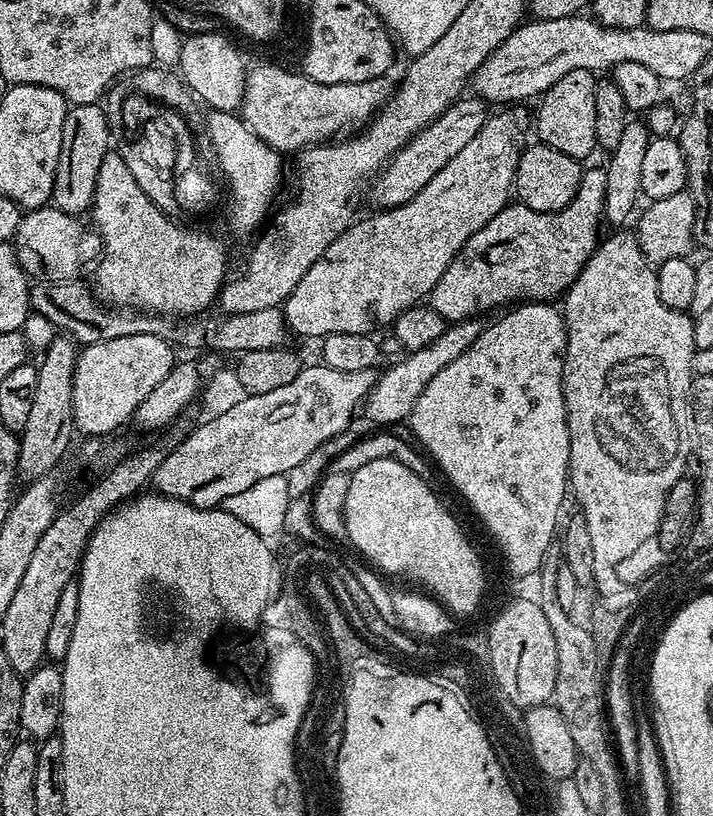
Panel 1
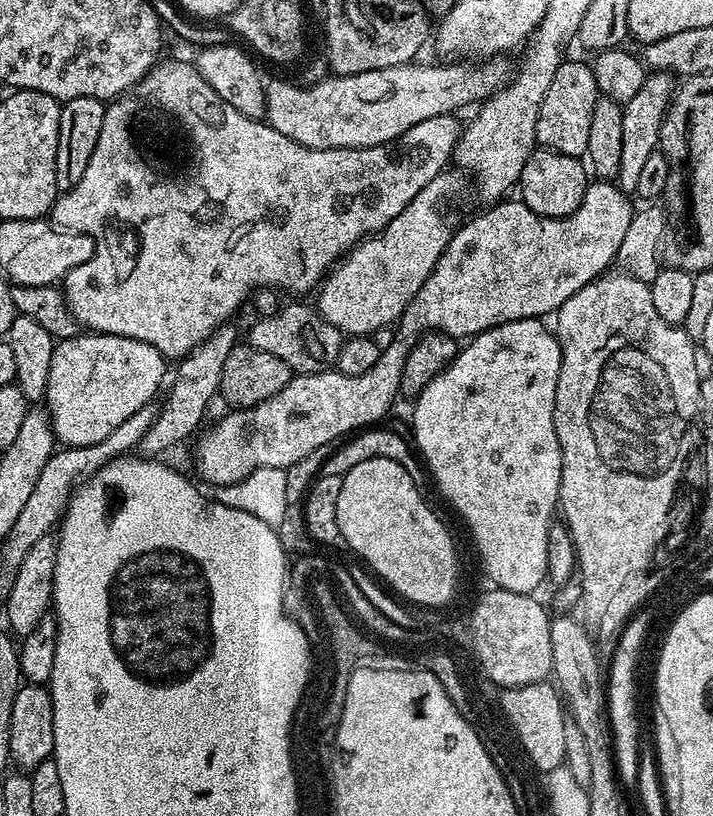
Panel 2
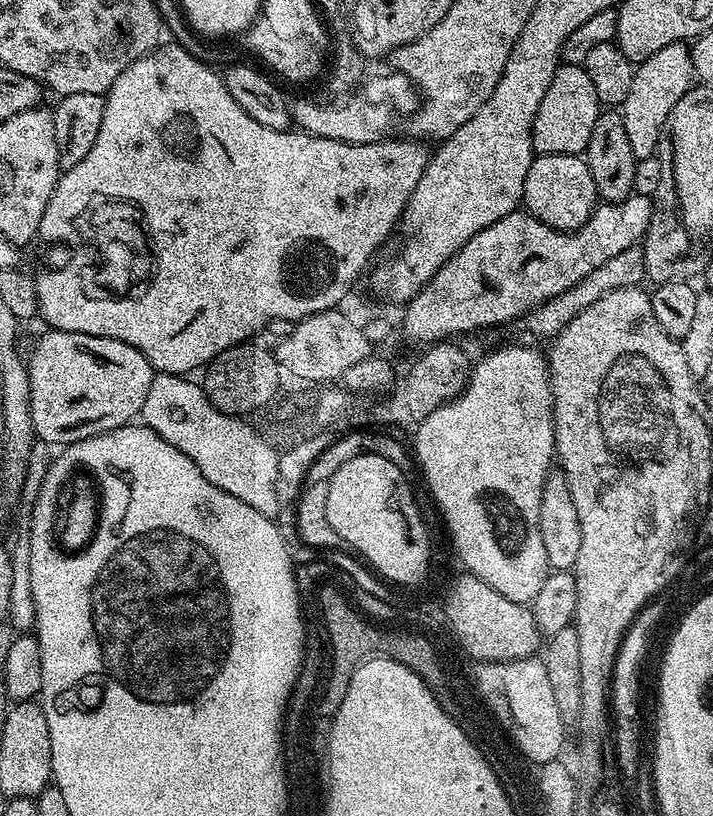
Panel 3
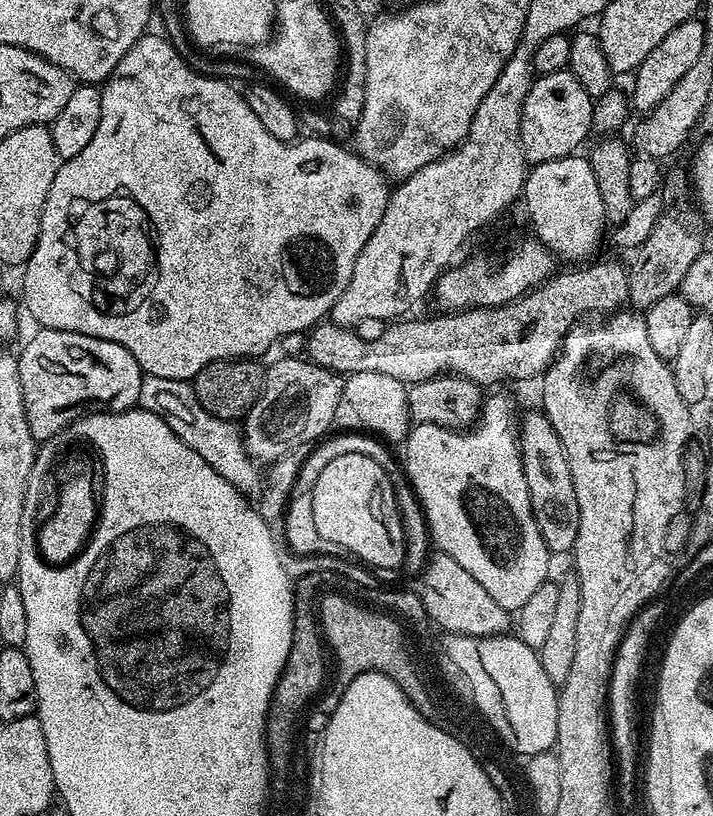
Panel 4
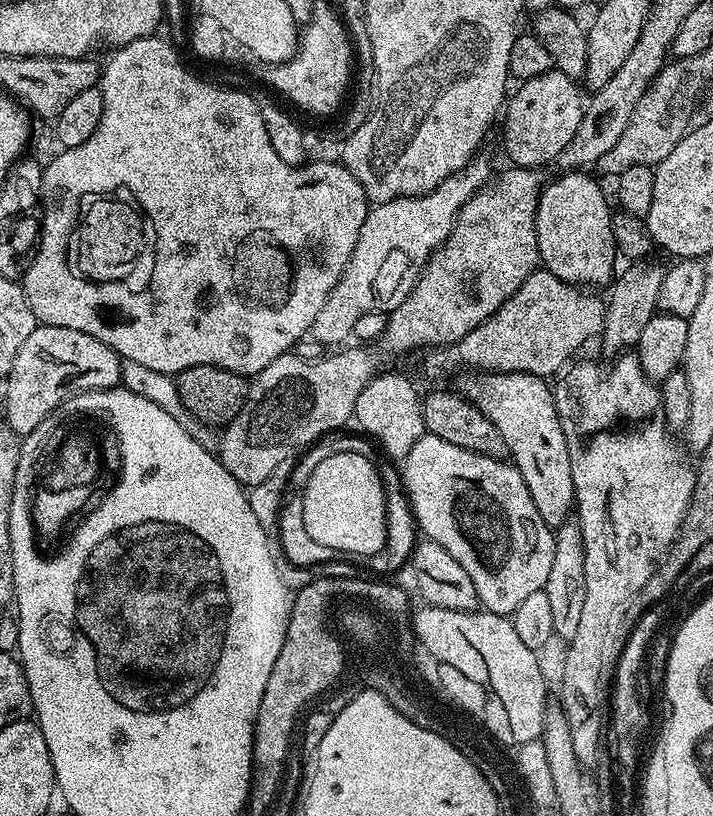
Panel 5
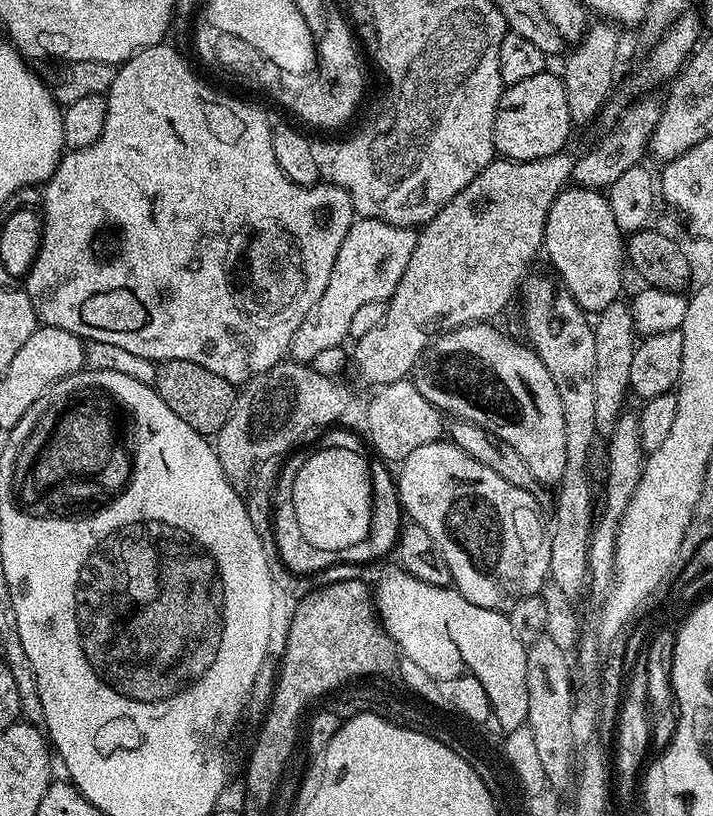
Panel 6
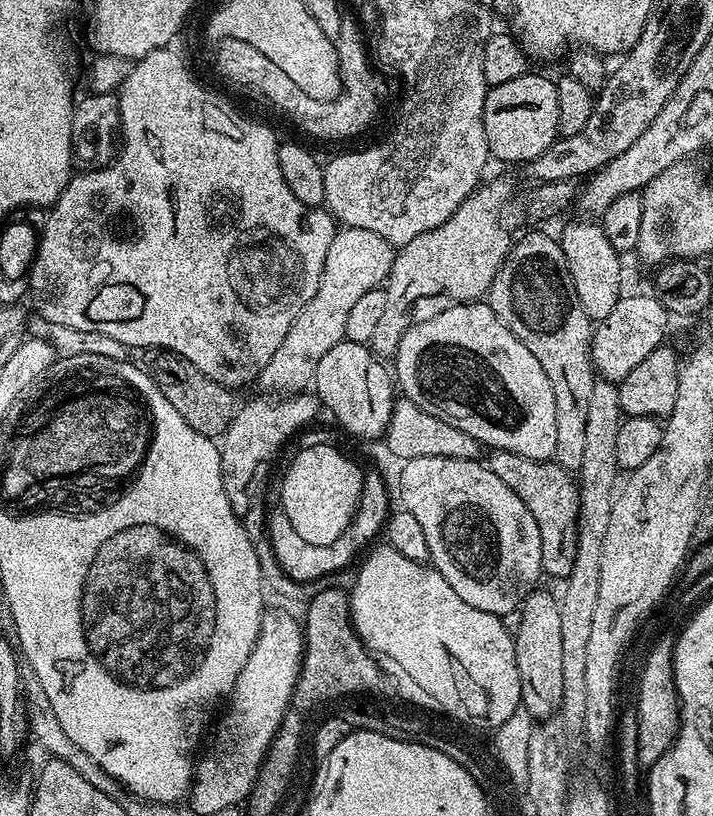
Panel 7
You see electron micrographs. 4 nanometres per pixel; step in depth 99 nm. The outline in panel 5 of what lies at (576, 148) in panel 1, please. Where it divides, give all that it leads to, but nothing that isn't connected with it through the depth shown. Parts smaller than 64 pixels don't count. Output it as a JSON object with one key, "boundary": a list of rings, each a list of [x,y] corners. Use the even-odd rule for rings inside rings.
{"boundary":[[[558,71],[538,74],[538,78],[530,78],[519,85],[516,93],[513,91],[507,97],[506,107],[502,112],[502,124],[504,120],[504,152],[509,156],[511,163],[517,168],[543,169],[543,164],[559,161],[562,150],[570,146],[570,138],[578,130],[578,122],[584,117],[585,97],[580,97],[581,85],[571,80],[566,74]]]}

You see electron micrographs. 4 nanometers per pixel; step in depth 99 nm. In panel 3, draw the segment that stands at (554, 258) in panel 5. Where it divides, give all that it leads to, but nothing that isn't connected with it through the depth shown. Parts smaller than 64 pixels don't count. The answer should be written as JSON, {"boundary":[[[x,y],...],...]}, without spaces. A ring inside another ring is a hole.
{"boundary":[[[537,155],[526,174],[523,207],[546,226],[560,232],[574,232],[590,218],[598,203],[594,178],[590,178],[588,161],[579,156]]]}

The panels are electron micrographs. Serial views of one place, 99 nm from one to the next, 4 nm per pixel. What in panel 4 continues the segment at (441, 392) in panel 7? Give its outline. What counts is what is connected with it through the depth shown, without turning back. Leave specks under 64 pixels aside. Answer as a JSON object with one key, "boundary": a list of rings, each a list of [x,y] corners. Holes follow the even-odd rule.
{"boundary":[[[536,410],[518,424],[520,457],[526,474],[526,486],[530,490],[530,502],[534,522],[546,542],[549,553],[571,553],[578,538],[578,498],[574,498],[574,478],[570,478],[570,462],[562,450],[554,426],[550,426],[543,411]]]}

